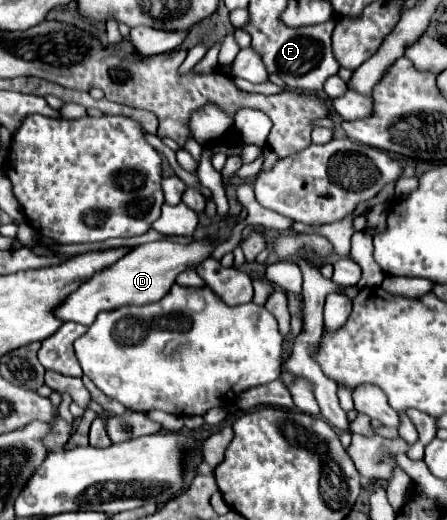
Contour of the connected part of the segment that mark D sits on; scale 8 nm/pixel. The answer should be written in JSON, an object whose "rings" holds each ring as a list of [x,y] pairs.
{"rings":[[[217,238],[207,240],[193,240],[191,244],[179,244],[179,242],[151,242],[133,248],[127,256],[123,256],[113,266],[105,268],[105,272],[97,272],[91,280],[79,286],[77,292],[73,292],[59,308],[57,316],[63,322],[79,322],[85,326],[91,326],[95,316],[103,310],[115,310],[123,304],[149,304],[161,300],[169,288],[175,284],[175,278],[185,270],[195,270],[197,264],[201,264],[199,258],[207,260],[211,258],[213,250],[217,246]]]}

